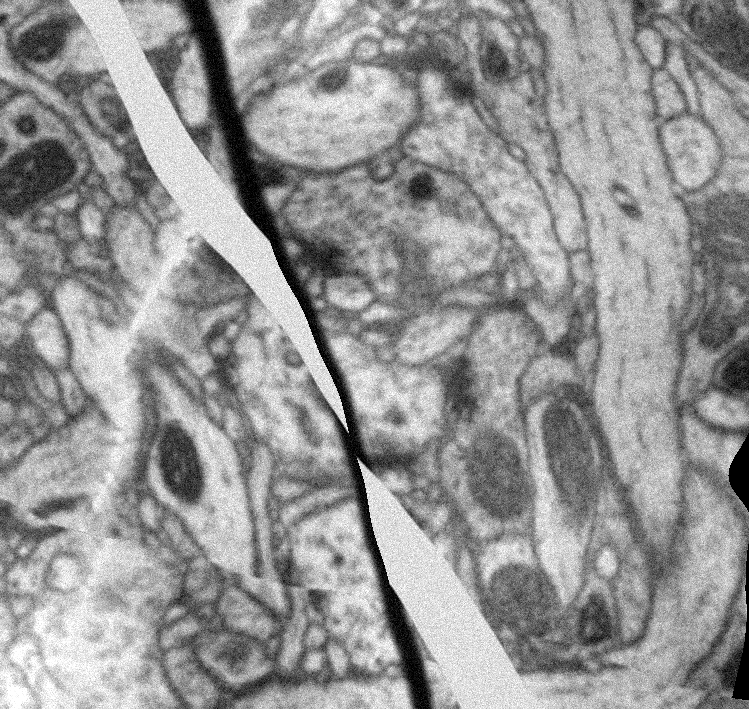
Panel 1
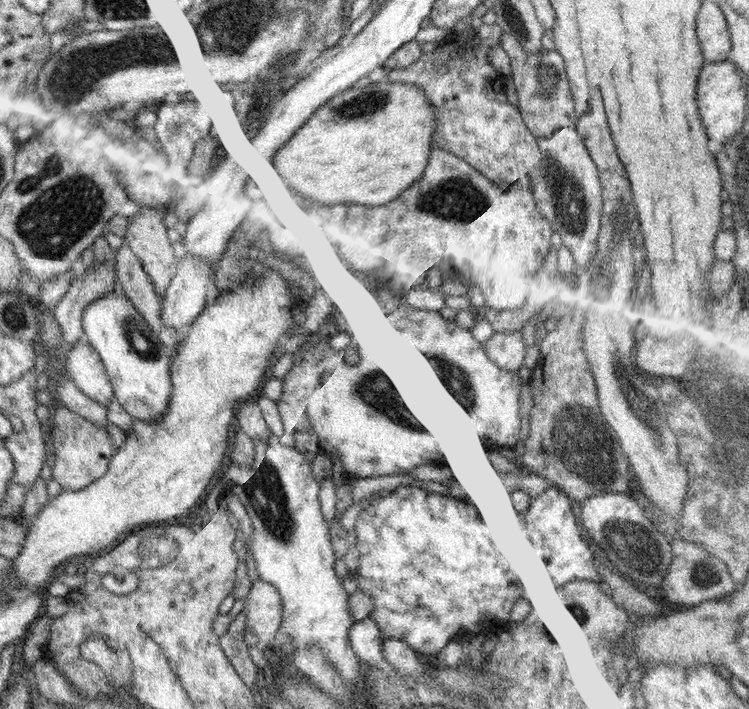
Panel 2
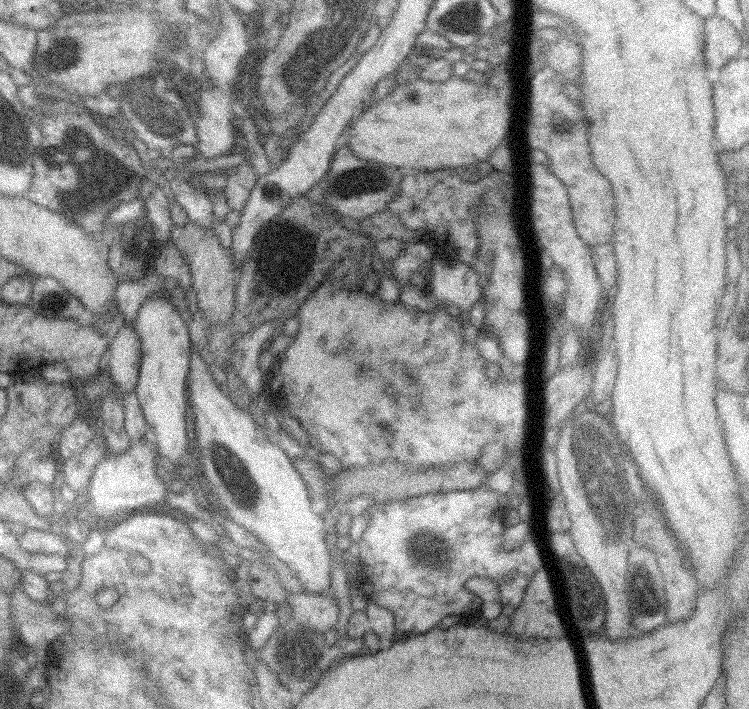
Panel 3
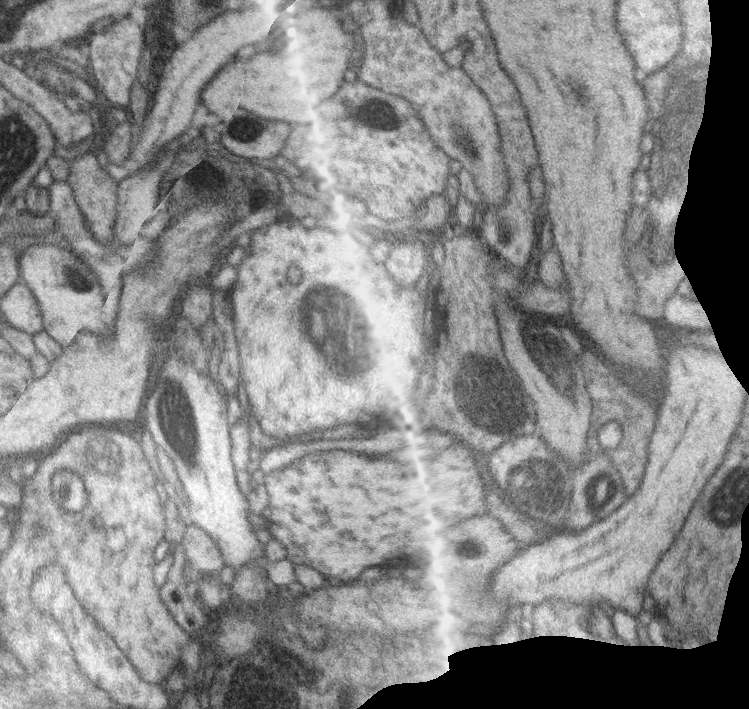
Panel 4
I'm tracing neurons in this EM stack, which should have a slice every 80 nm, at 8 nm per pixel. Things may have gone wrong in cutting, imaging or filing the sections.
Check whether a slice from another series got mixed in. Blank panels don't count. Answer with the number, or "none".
none

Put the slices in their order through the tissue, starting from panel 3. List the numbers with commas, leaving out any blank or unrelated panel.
3, 1, 4, 2

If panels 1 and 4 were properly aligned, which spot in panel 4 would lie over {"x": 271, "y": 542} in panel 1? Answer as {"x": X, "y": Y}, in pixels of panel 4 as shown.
{"x": 249, "y": 491}

